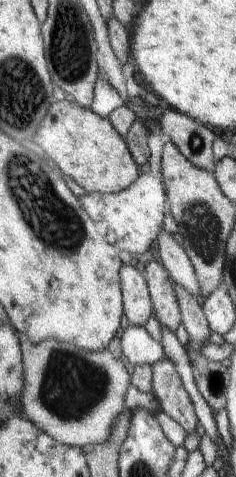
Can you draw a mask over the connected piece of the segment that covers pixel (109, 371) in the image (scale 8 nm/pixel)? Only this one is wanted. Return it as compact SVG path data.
M18 334L20 339L22 363L24 369L24 387L22 393L18 395L16 409L30 419L38 429L48 433L50 437L79 448L86 445L96 445L104 443L110 439L109 430L112 421L126 407L124 398L128 385L130 385L129 365L124 359L114 357L107 349L101 352L83 350L68 342L59 342L55 339L34 344L26 335Z

